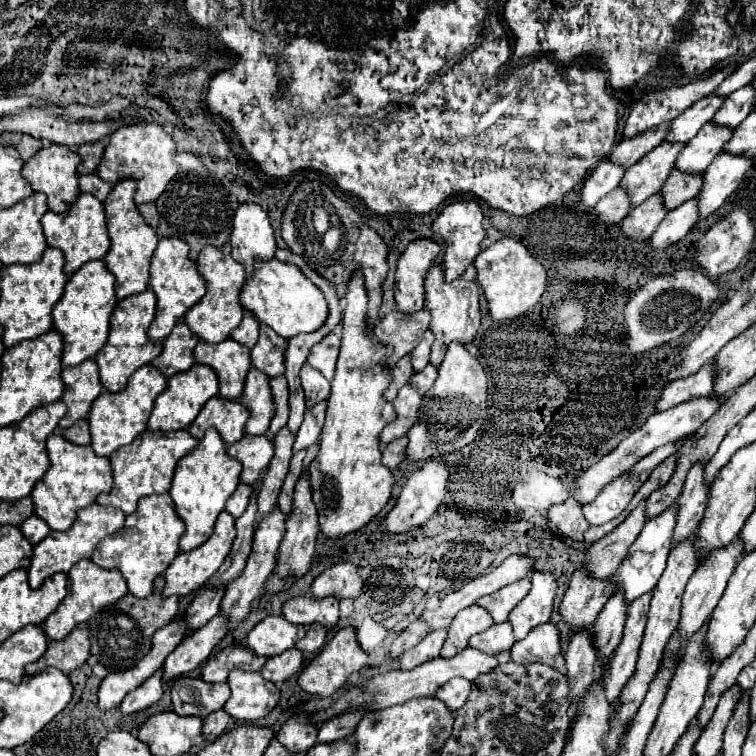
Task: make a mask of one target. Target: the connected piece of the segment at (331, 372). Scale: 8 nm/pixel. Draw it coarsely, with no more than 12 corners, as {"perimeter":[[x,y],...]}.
{"perimeter":[[329,332],[307,362],[327,380],[335,376],[339,336]]}

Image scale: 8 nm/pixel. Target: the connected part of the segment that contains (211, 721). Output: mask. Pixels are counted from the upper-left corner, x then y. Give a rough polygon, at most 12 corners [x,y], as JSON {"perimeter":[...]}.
{"perimeter":[[225,710],[203,720],[203,736],[219,738],[227,730],[231,716]]}

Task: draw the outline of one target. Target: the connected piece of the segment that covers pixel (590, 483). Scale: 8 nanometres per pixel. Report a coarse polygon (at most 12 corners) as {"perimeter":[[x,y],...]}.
{"perimeter":[[717,398],[655,412],[585,470],[573,498],[585,506],[663,444],[713,416]]}

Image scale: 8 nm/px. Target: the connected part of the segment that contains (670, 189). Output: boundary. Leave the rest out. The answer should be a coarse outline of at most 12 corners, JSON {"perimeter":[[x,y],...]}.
{"perimeter":[[673,170],[659,190],[663,208],[673,210],[697,196],[701,174]]}

